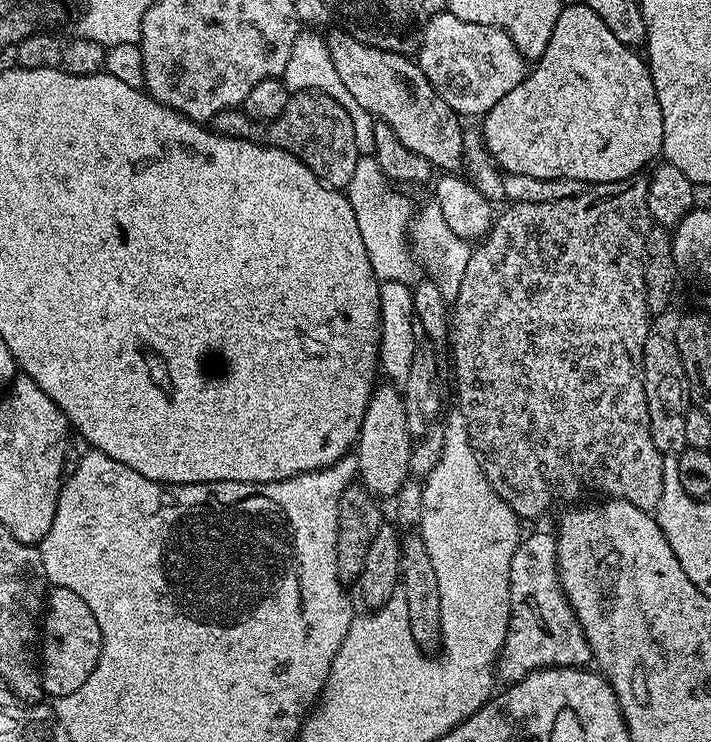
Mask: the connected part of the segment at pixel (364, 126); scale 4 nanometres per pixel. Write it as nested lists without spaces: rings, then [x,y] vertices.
[[[302,30],[297,33],[294,40],[293,49],[290,50],[289,61],[286,62],[286,70],[283,74],[284,85],[287,86],[289,93],[315,91],[326,94],[334,98],[349,114],[354,125],[354,142],[358,143],[358,152],[361,156],[375,155],[374,124],[375,117],[365,110],[349,92],[346,85],[340,79],[334,62],[330,58],[329,50],[325,39],[318,36],[314,30]]]

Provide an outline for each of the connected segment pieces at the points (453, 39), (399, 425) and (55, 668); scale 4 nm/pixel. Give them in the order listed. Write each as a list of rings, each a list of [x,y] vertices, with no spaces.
[[[450,11],[440,12],[424,25],[416,61],[448,106],[461,117],[483,116],[520,85],[528,64],[513,40],[500,27],[465,22]]]
[[[391,382],[377,383],[362,418],[360,437],[356,439],[354,454],[358,458],[359,483],[377,498],[395,497],[403,483],[410,479],[408,467],[412,464],[412,443],[414,437],[407,429],[406,405],[393,398]]]
[[[53,587],[46,596],[46,611],[42,617],[42,663],[40,665],[40,680],[44,684],[44,691],[49,697],[59,698],[66,694],[74,694],[86,678],[94,670],[102,650],[102,630],[98,630],[98,618],[90,614],[90,606],[74,594],[69,588]]]

